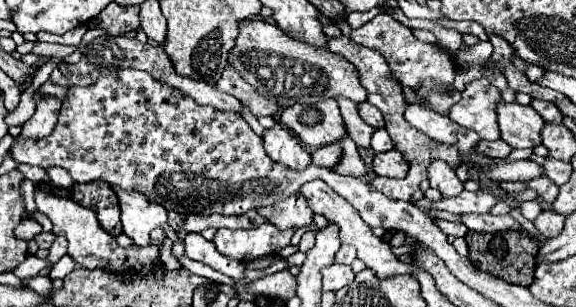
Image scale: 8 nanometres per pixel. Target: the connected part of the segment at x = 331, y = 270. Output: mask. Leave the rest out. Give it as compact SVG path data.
M343 264L325 266L321 270L321 276L323 276L323 288L343 288L351 284L355 278L351 266L343 266Z

